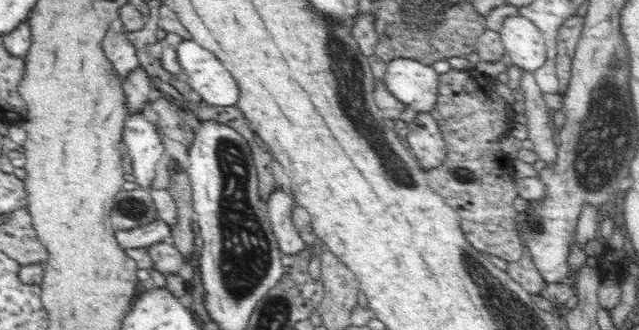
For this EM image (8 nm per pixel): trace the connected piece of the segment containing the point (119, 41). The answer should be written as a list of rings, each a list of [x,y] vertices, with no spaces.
[[[119,23],[112,26],[105,34],[102,50],[111,62],[112,70],[123,83],[129,77],[129,73],[140,65],[135,48],[125,38],[124,30]]]

